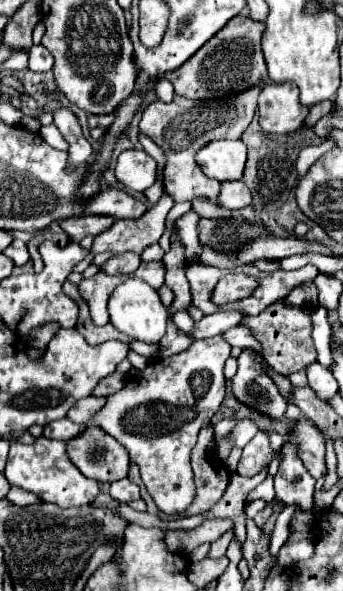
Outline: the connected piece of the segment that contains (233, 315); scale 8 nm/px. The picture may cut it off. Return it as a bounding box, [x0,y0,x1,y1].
[191,311,243,339]

